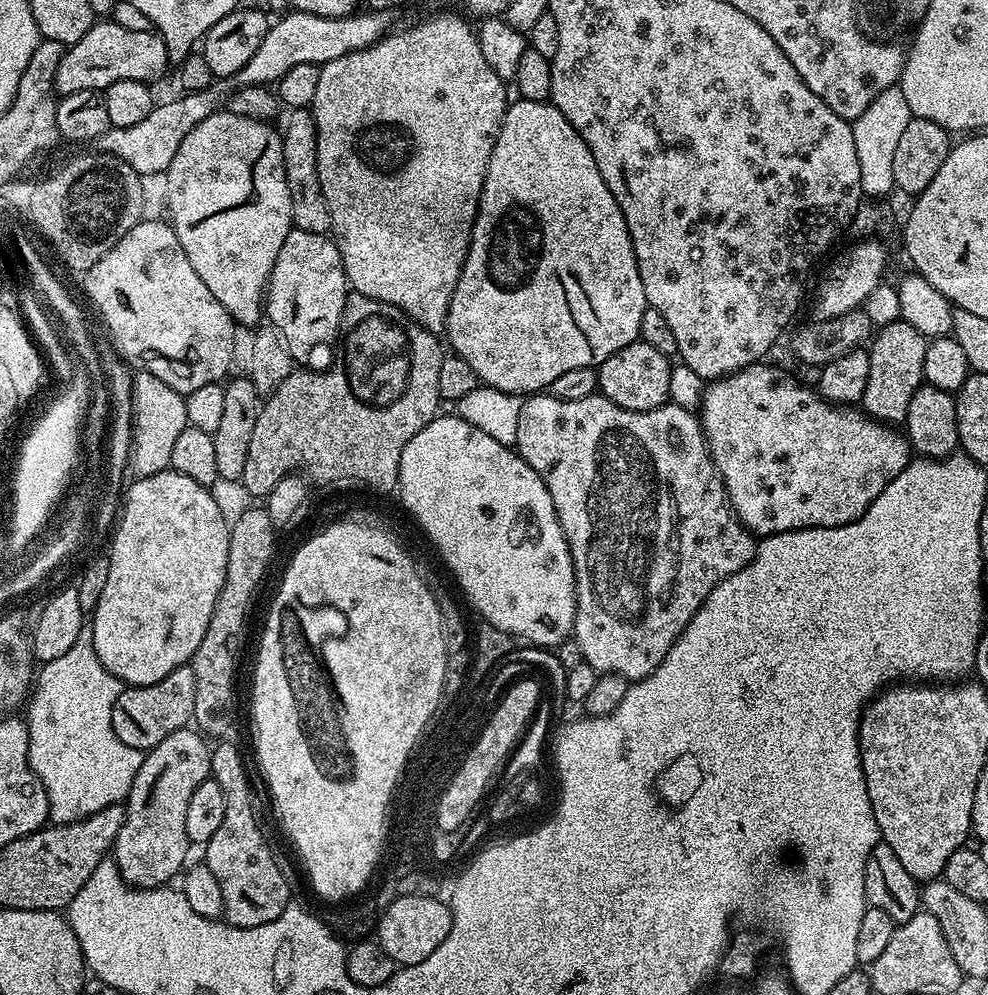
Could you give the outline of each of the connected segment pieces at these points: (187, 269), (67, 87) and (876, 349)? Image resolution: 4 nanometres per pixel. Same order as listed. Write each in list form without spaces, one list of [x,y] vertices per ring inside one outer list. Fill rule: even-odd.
[[[141,219],[140,223],[134,226],[134,230],[126,233],[105,256],[98,258],[98,262],[94,262],[94,266],[90,266],[88,272],[83,273],[84,292],[92,299],[93,306],[104,315],[104,320],[102,320],[103,327],[106,329],[112,343],[118,349],[120,356],[129,365],[135,366],[137,364],[135,366],[137,369],[154,374],[154,378],[162,378],[162,382],[166,382],[166,386],[178,390],[181,394],[187,394],[198,390],[198,386],[223,381],[229,375],[229,373],[227,374],[228,367],[231,366],[232,355],[236,352],[238,325],[232,319],[232,315],[224,309],[222,302],[218,302],[218,298],[214,298],[214,294],[210,294],[210,290],[206,290],[206,282],[202,282],[202,278],[198,278],[198,274],[194,271],[194,266],[190,266],[190,258],[186,258],[186,250],[182,250],[182,242],[178,242],[178,234],[173,230],[171,223],[164,221],[163,224],[160,220],[148,219]]]
[[[96,22],[82,38],[74,45],[65,47],[62,62],[58,62],[56,71],[56,92],[60,96],[78,94],[78,90],[103,90],[114,82],[142,82],[151,85],[168,68],[169,45],[165,37],[155,31],[143,33],[141,31],[126,30],[125,27],[113,22]]]
[[[901,319],[881,324],[875,329],[867,349],[870,374],[866,377],[862,401],[863,411],[873,420],[889,426],[903,425],[910,398],[914,398],[914,390],[918,390],[924,383],[922,362],[926,359],[928,341],[929,337],[918,334],[918,330],[910,326],[910,322]]]

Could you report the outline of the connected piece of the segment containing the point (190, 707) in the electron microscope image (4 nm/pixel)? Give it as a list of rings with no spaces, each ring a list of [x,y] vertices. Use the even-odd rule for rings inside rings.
[[[191,663],[183,664],[181,668],[176,668],[162,682],[154,682],[150,686],[125,687],[122,694],[118,694],[118,702],[114,702],[112,707],[112,721],[114,722],[114,734],[126,742],[126,746],[134,746],[141,750],[147,750],[158,746],[162,738],[169,734],[174,734],[174,730],[189,727],[190,721],[194,717],[194,670]]]

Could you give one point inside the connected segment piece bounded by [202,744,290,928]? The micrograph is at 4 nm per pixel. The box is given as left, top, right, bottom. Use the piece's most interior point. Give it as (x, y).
(254, 890)

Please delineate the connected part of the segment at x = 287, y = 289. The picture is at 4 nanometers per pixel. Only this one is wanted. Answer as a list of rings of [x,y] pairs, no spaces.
[[[293,227],[278,250],[278,262],[268,279],[266,320],[290,342],[290,354],[301,369],[327,372],[340,334],[340,319],[350,295],[350,285],[335,240]]]

